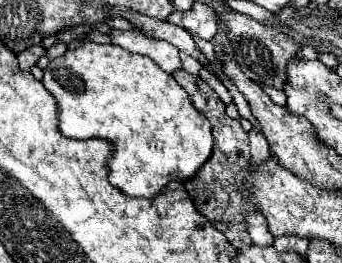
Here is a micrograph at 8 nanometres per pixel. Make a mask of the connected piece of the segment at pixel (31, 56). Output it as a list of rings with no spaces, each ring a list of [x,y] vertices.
[[[31,47],[29,51],[23,51],[21,55],[17,55],[19,67],[21,67],[23,71],[31,71],[31,67],[37,65],[39,57],[43,57],[43,55],[45,55],[45,49],[43,49],[43,47]]]

